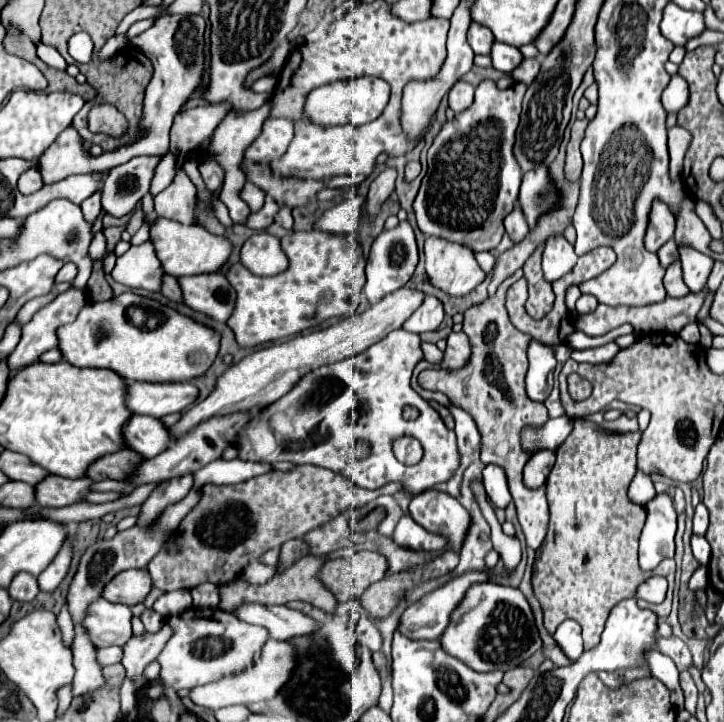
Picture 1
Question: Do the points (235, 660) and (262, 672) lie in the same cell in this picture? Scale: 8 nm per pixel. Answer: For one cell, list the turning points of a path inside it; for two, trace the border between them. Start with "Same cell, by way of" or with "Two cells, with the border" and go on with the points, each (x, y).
Two cells, with the border (217, 681), (220, 681), (220, 678), (232, 677), (233, 675), (243, 673), (244, 670), (251, 669), (258, 661), (266, 644)

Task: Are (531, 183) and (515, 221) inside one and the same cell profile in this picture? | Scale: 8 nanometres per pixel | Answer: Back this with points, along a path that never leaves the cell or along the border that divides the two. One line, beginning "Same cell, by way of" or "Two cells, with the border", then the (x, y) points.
Two cells, with the border (518, 204), (524, 211), (525, 219), (528, 221), (528, 226), (531, 229)

